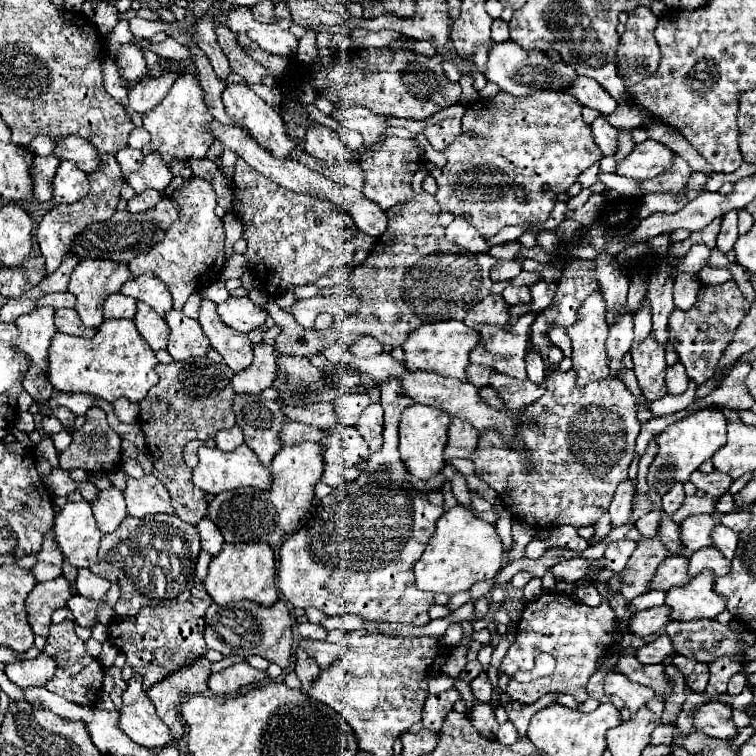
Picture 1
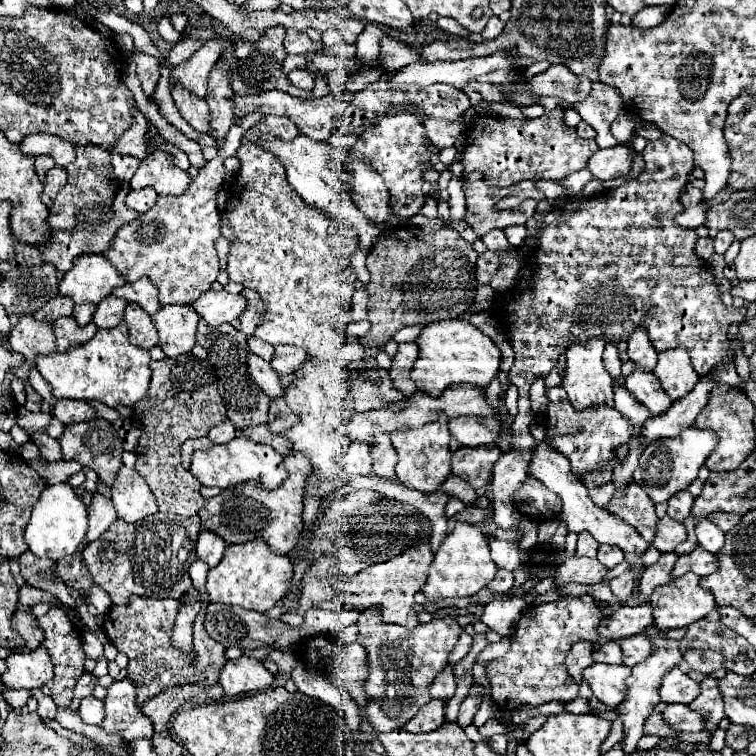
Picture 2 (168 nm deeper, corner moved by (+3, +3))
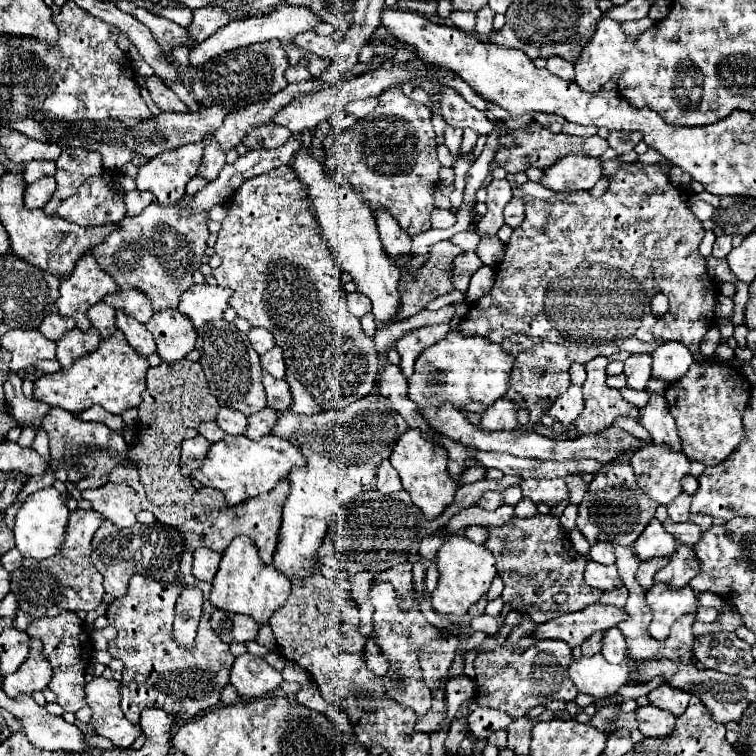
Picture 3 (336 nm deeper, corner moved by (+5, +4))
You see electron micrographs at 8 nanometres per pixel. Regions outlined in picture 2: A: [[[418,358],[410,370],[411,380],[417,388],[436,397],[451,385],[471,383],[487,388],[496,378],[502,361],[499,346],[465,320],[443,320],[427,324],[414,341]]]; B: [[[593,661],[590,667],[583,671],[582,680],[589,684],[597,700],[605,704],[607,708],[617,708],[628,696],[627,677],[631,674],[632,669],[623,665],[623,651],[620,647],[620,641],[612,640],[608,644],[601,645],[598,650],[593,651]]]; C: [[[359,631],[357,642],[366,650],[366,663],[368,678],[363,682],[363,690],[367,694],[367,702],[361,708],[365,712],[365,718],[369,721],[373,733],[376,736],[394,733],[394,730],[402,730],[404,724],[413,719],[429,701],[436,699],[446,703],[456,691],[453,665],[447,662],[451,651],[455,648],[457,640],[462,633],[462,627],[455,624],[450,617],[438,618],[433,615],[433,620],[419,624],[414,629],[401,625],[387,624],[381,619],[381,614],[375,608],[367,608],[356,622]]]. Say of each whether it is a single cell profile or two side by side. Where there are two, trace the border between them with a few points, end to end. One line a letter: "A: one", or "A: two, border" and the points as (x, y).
A: one
B: two, border (594, 663), (604, 662), (622, 665)
C: two, border (447, 662), (433, 679), (429, 688), (432, 698)

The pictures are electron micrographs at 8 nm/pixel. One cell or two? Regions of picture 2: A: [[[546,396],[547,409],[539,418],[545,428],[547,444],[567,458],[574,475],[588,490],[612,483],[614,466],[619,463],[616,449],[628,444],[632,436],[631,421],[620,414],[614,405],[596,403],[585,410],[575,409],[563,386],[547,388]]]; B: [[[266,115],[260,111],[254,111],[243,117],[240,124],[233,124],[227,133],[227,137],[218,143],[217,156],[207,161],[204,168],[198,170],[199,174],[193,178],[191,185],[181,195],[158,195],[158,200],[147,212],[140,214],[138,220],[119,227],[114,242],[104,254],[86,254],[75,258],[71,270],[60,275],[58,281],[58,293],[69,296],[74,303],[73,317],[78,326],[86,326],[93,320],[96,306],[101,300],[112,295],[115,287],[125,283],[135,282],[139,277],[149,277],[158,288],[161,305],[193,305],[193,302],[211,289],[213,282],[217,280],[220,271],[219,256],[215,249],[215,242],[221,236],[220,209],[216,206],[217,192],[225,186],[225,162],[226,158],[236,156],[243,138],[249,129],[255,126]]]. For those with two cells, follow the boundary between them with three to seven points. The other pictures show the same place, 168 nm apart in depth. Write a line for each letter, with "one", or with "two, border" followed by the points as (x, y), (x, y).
A: one
B: two, border (106, 255), (116, 269), (126, 282)

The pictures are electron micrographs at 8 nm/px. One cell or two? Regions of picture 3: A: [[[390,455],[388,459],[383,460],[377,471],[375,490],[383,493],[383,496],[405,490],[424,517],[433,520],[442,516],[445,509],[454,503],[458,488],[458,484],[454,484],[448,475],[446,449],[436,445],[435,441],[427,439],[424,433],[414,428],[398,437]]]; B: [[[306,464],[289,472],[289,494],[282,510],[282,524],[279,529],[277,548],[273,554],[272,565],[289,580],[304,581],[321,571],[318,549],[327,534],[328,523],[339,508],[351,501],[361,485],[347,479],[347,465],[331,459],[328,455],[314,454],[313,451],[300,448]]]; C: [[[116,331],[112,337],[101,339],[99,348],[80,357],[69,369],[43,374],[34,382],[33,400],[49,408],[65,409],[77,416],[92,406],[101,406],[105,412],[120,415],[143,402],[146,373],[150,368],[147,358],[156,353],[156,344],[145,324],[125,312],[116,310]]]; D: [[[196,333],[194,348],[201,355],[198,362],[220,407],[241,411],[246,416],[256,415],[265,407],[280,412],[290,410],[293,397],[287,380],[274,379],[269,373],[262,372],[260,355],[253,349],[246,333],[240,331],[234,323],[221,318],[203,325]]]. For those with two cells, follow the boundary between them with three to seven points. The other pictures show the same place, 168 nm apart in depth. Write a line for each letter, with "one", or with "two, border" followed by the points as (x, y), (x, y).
A: two, border (388, 459), (390, 465), (396, 471), (403, 489)
B: one
C: two, border (116, 330), (118, 329), (125, 337), (125, 340), (145, 357)
D: two, border (262, 372), (261, 384), (265, 391), (267, 406)

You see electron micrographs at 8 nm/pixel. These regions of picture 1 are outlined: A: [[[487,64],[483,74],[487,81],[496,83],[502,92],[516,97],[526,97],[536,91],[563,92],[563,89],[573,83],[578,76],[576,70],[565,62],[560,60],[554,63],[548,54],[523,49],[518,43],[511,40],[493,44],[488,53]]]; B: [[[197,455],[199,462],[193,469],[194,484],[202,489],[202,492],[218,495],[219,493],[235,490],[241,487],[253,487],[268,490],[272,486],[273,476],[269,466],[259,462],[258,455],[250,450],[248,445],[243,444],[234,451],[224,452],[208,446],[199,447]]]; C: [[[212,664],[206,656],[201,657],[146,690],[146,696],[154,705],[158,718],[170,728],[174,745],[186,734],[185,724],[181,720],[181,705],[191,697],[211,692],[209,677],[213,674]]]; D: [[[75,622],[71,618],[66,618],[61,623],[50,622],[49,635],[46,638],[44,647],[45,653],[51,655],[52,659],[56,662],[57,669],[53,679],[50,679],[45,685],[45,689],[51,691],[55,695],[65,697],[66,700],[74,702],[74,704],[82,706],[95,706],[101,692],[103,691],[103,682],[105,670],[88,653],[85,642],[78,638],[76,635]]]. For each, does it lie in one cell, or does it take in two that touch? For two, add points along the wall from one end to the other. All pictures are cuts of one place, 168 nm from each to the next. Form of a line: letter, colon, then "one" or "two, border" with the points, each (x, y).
A: one
B: one
C: one
D: one

